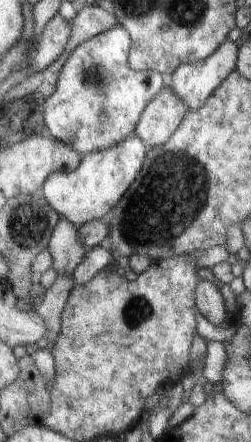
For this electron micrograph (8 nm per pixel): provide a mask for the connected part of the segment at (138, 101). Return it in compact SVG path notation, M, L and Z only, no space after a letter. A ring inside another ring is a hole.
M120 25L83 41L70 54L60 70L54 93L44 101L43 117L47 134L63 144L70 145L82 157L113 148L134 133L144 108L165 87L161 73L154 70L137 72L129 66L127 57L131 43L130 35Z

